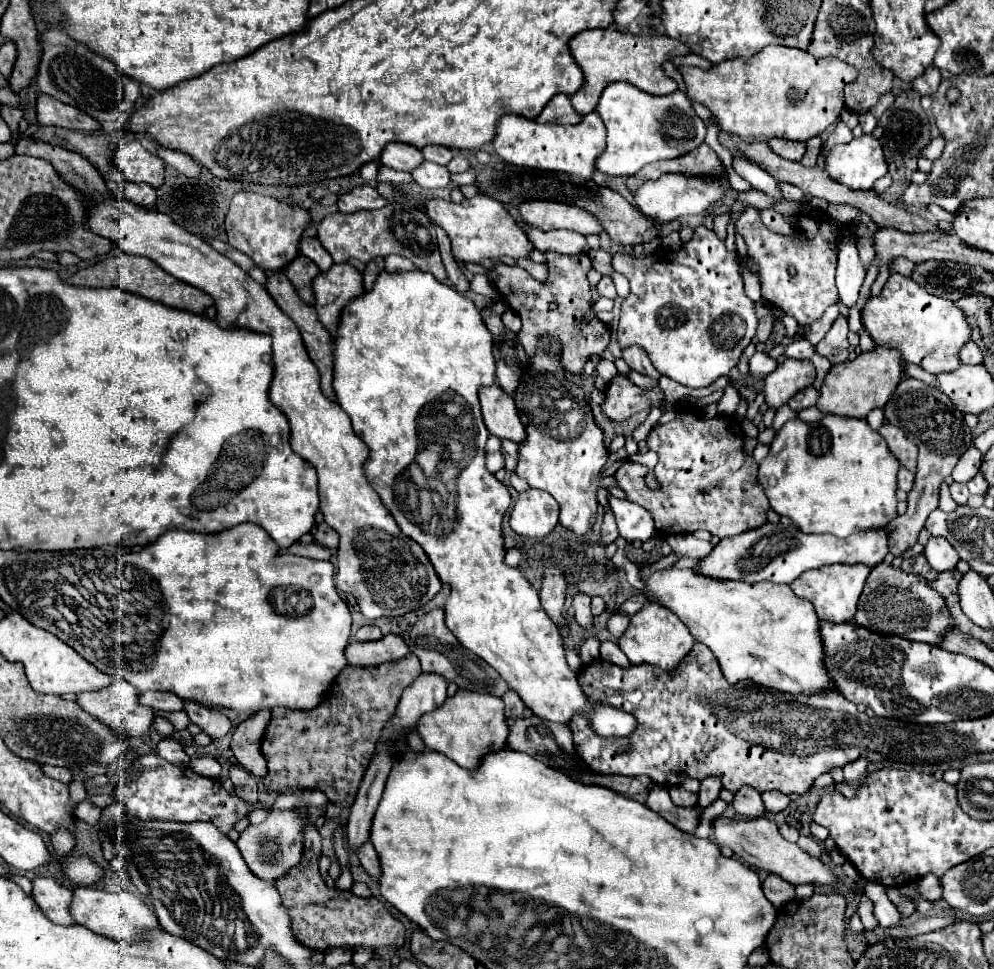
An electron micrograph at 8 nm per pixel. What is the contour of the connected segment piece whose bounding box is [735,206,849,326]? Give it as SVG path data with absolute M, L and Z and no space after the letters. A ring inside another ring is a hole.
M745 206L745 210L739 214L739 218L735 220L735 232L739 236L743 236L745 244L747 244L747 252L749 258L753 258L753 262L757 262L759 266L759 280L761 280L761 296L771 302L773 306L781 308L785 314L793 316L799 326L811 326L815 320L819 320L823 316L823 312L837 302L837 286L835 286L835 266L837 266L837 254L839 254L839 238L843 232L847 232L849 226L835 222L833 218L829 218L825 212L821 210L813 210L811 214L797 214L797 222L795 222L795 236L797 240L791 240L783 234L771 232L759 216L759 210L755 206ZM789 266L795 268L795 274L789 274Z

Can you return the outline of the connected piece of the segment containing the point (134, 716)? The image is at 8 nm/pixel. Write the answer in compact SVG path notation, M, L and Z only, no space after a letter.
M121 678L113 680L103 690L93 690L93 692L81 692L81 694L77 694L77 704L87 714L91 714L93 718L97 718L105 726L109 726L121 738L143 736L143 734L149 732L149 728L153 724L153 710L149 706L137 706L137 690L129 682L125 682Z

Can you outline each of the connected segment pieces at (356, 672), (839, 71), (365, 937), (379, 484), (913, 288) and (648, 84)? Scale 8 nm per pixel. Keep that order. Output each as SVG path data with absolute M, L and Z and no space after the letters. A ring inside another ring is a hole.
M409 654L403 660L385 662L381 666L373 666L373 668L347 666L341 672L341 678L337 678L335 688L331 692L331 708L329 708L329 704L327 704L327 708L325 708L325 704L321 704L311 714L297 712L297 710L273 710L271 722L261 740L261 750L269 764L269 774L267 774L267 778L263 778L265 788L279 792L279 794L285 790L291 790L291 788L321 790L337 806L349 808L355 800L355 794L365 776L365 770L373 758L373 752L381 738L383 728L387 726L389 718L393 716L403 690L409 684L413 684L413 680L419 674L421 674L421 664L415 654Z
M767 46L753 58L733 58L729 62L715 64L711 70L701 70L693 66L681 66L679 70L685 78L689 98L705 104L719 120L719 126L723 130L739 134L747 142L768 142L774 137L805 142L813 136L823 134L839 118L845 106L843 88L857 78L857 70L839 58L815 58L805 50L787 46Z
M297 806L295 812L303 820L303 838L305 838L303 858L299 866L291 868L285 876L275 880L275 888L279 890L285 902L285 908L293 916L293 930L297 938L305 946L321 952L335 946L349 946L349 948L367 946L371 950L377 950L383 946L403 946L405 928L395 916L391 916L391 912L383 906L381 900L377 900L375 896L357 898L351 892L329 888L323 882L323 878L319 876L319 864L317 864L321 856L321 834L311 822L309 810L305 806Z
M381 272L373 290L349 302L349 306L343 310L341 326L335 338L333 376L333 388L339 406L349 414L355 434L371 450L371 456L365 464L365 474L371 486L391 510L399 528L429 554L429 560L433 560L441 582L451 586L451 596L445 604L447 628L467 650L493 666L501 678L509 682L509 688L515 690L535 712L535 716L569 724L573 714L579 714L589 720L591 730L601 738L631 736L637 728L637 718L625 710L617 710L607 702L593 702L587 698L579 684L577 672L567 664L557 624L539 604L539 592L527 582L519 568L509 568L503 562L505 548L501 522L511 504L511 494L507 486L485 468L485 442L489 438L489 430L483 424L477 398L481 386L493 386L497 380L493 334L487 330L473 300L459 294L455 288L437 282L431 272ZM429 428L437 428L437 442L447 454L451 454L453 468L457 466L457 480L441 480L431 488L415 486L415 480L407 476L409 466L423 446L421 436L433 436L429 434Z
M897 272L889 276L883 292L865 304L863 326L879 346L899 350L907 362L913 362L931 374L957 370L961 366L959 350L971 340L967 314L955 306L953 300L929 294L913 278Z
M605 28L605 30L585 30L581 34L577 34L571 44L571 54L577 60L577 64L581 66L583 74L585 74L585 84L579 92L575 92L571 96L573 108L585 116L595 112L597 102L601 98L601 92L605 90L605 86L609 82L617 82L617 80L625 80L633 86L637 86L639 90L647 92L647 94L655 94L655 96L667 96L673 94L677 90L677 84L673 78L669 78L663 72L663 62L673 60L675 56L685 56L691 50L681 44L675 42L669 36L637 36L637 34L623 34L615 28Z

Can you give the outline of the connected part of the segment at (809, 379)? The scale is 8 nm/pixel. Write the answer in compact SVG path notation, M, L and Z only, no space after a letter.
M785 358L775 372L765 378L765 402L769 408L781 408L799 390L809 388L815 380L815 366L811 360Z

